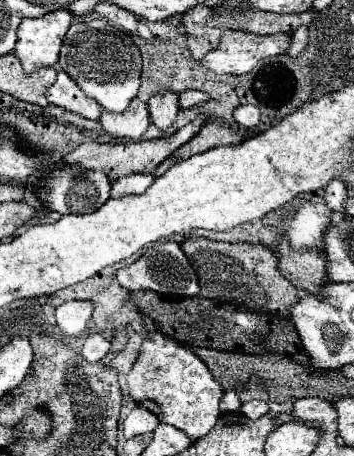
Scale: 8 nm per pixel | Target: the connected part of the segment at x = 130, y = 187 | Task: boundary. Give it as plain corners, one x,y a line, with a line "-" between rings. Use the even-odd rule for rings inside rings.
132,174
132,176
118,178
112,184
112,198
142,194
152,182
154,182
154,176
152,174

